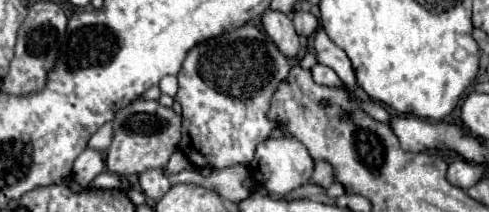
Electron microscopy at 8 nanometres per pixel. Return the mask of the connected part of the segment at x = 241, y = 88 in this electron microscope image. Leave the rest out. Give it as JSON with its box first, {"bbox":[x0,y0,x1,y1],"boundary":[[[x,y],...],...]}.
{"bbox":[176,23,288,169],"boundary":[[[246,23],[234,31],[206,39],[206,43],[202,41],[192,47],[178,73],[180,89],[176,99],[180,101],[183,117],[180,150],[196,150],[197,154],[188,154],[188,159],[199,168],[224,169],[238,163],[248,165],[254,159],[256,145],[270,137],[270,133],[280,125],[280,121],[268,117],[268,109],[278,83],[288,81],[288,73],[288,59],[280,53],[274,41],[270,41],[270,37],[252,23]]]}

